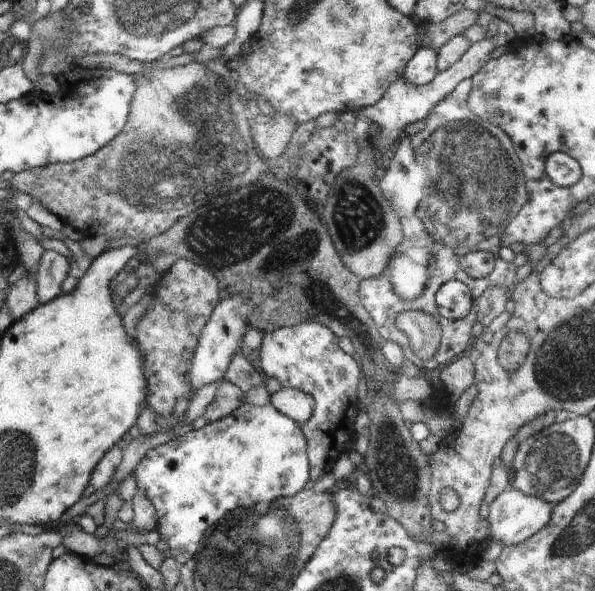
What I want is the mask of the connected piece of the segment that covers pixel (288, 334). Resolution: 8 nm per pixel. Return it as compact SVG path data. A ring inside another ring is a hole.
M302 321L294 327L282 327L265 333L261 343L260 365L268 379L277 379L282 387L291 387L306 392L314 397L315 406L306 423L301 424L301 430L306 438L306 453L309 461L309 480L317 481L332 472L332 467L338 457L347 451L348 442L355 436L354 419L360 405L358 399L358 380L366 375L350 354L345 353L338 345L336 335L328 327L316 321Z

